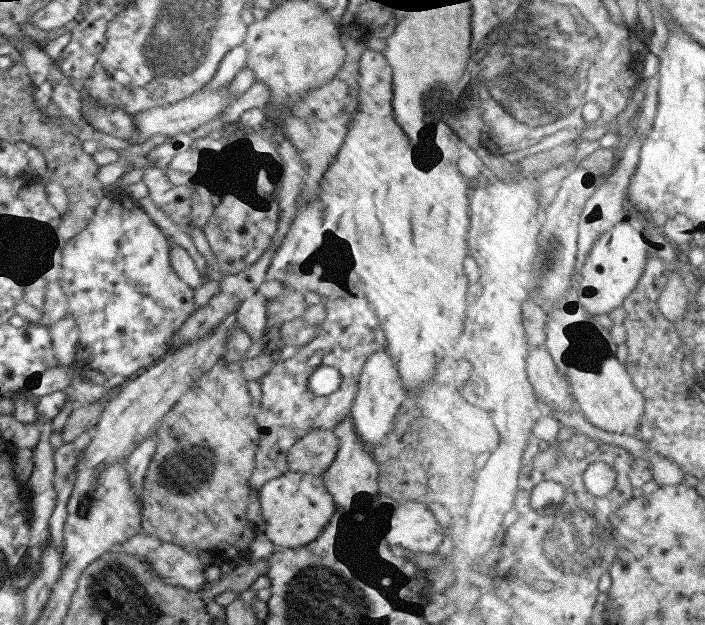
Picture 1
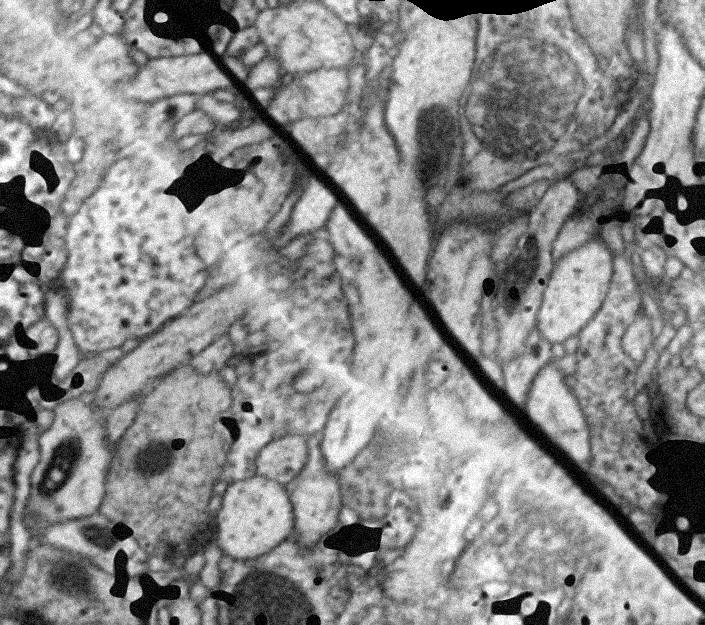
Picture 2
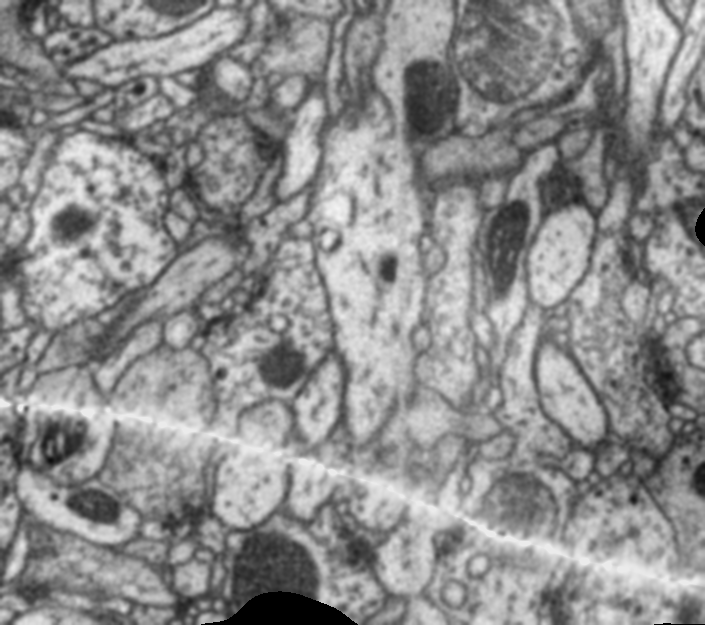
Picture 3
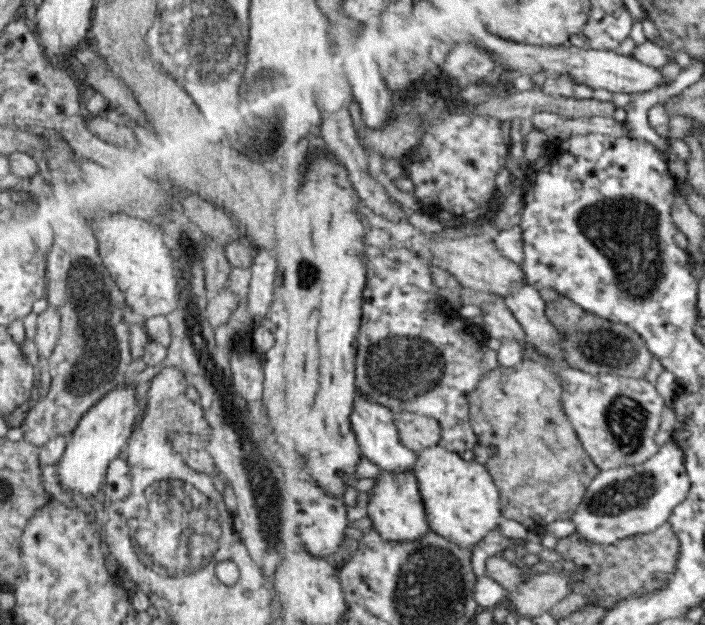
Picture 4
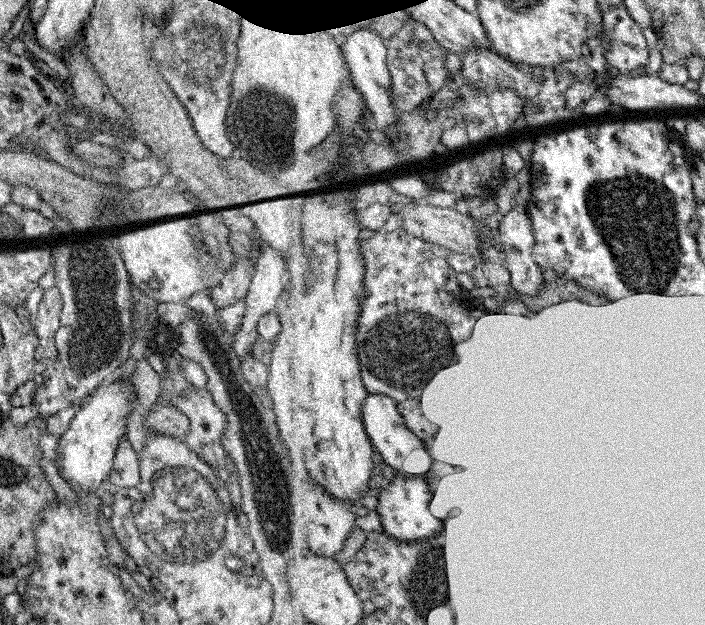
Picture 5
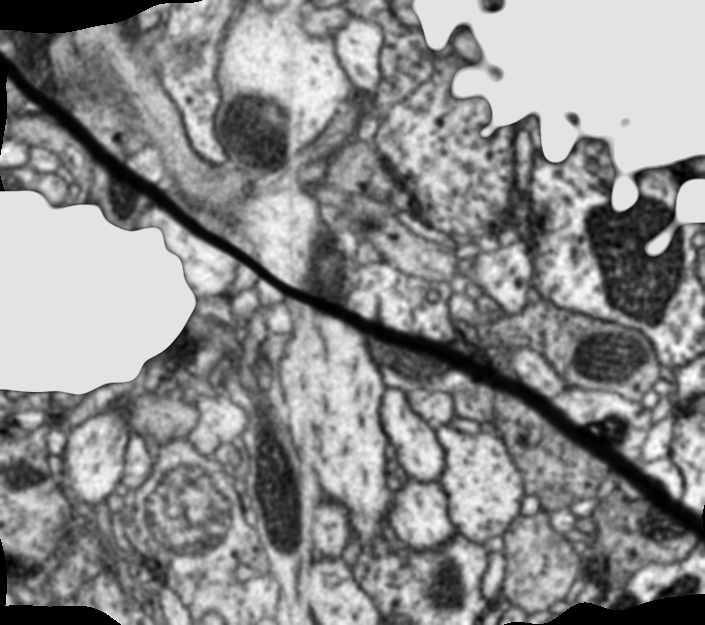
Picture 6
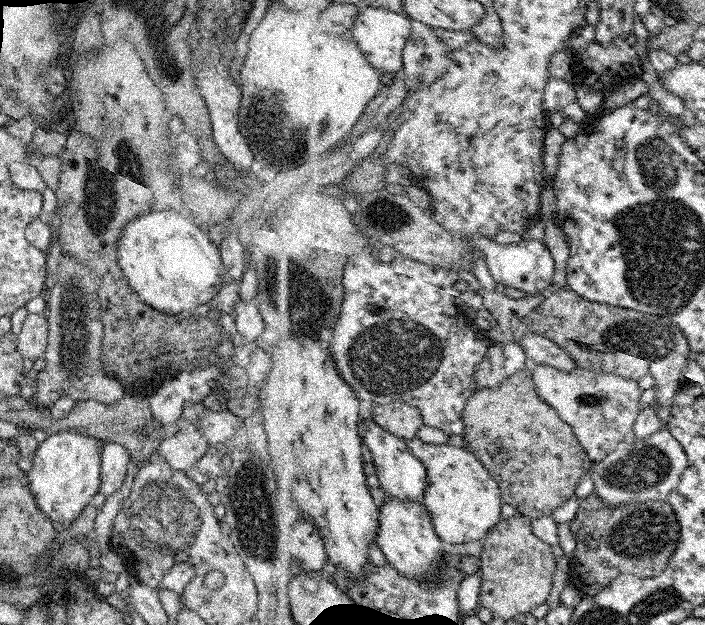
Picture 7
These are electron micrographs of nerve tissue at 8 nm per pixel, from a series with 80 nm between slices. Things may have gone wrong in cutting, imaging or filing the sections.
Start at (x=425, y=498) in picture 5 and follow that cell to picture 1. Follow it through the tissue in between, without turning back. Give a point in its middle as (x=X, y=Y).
(x=352, y=479)

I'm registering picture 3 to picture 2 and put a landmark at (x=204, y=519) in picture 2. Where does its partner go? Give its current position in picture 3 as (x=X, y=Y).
(x=201, y=485)

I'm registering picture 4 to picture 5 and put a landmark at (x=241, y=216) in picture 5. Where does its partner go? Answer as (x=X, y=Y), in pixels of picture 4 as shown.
(x=234, y=228)

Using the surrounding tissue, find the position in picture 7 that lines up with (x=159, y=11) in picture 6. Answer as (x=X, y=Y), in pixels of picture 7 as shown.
(x=181, y=7)

